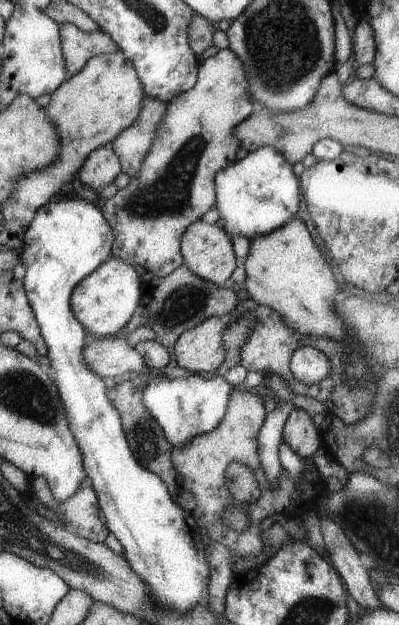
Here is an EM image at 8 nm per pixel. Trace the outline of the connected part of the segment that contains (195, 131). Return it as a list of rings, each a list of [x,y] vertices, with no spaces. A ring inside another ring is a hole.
[[[229,47],[202,61],[194,87],[168,102],[166,115],[157,127],[156,140],[142,160],[137,176],[132,176],[124,189],[118,190],[113,197],[105,201],[102,211],[109,224],[113,225],[116,237],[112,255],[137,266],[142,281],[147,281],[148,285],[155,279],[170,275],[185,263],[181,252],[181,240],[185,232],[196,220],[200,220],[204,213],[215,207],[215,177],[228,163],[236,161],[236,151],[241,147],[241,141],[234,135],[233,129],[252,115],[257,107],[249,94],[249,87],[249,78],[246,77],[242,60]]]

